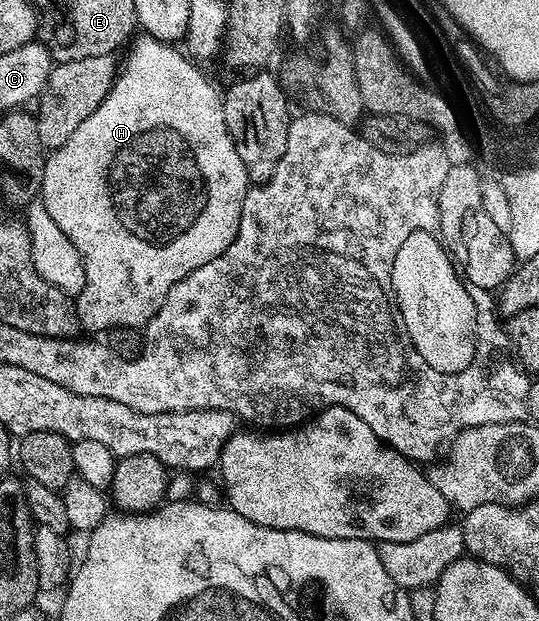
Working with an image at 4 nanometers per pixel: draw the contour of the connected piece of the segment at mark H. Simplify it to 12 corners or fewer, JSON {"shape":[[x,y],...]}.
{"shape":[[140,34],[45,159],[85,329],[140,328],[238,234],[221,89]]}

